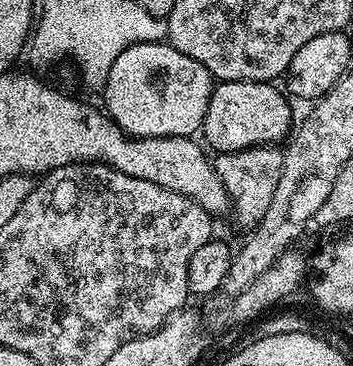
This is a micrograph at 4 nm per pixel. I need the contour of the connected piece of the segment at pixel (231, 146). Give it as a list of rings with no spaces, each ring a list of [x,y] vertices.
[[[269,81],[218,82],[212,88],[209,107],[203,116],[202,140],[208,146],[211,144],[216,154],[241,151],[254,145],[275,145],[279,140],[282,142],[293,129],[292,102],[282,92],[279,94],[275,87]]]

